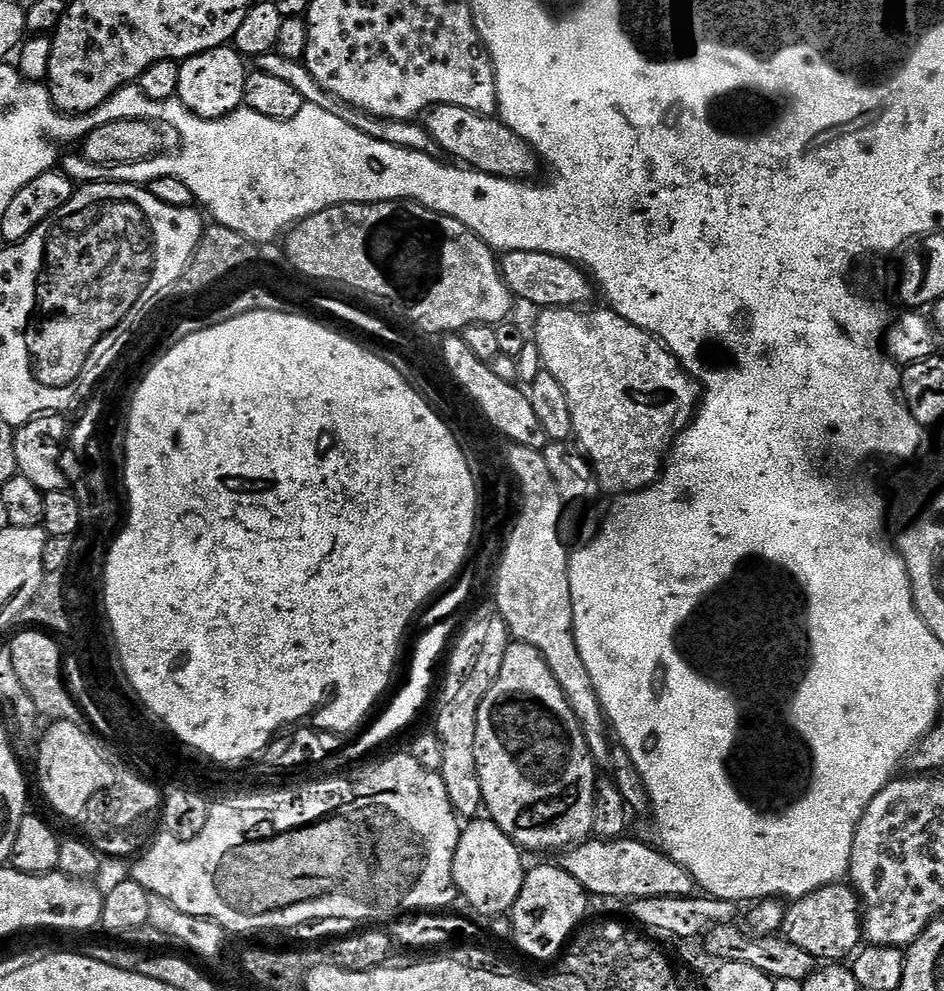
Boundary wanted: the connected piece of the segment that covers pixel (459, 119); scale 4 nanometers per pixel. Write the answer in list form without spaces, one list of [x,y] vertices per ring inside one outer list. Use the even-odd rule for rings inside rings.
[[[440,104],[423,117],[422,125],[425,131],[428,132],[433,145],[437,149],[440,147],[446,155],[453,156],[456,159],[453,161],[465,169],[473,172],[484,172],[497,180],[510,180],[513,182],[527,181],[532,178],[527,176],[532,176],[536,172],[537,157],[529,151],[523,140],[519,140],[508,127],[492,116],[480,116],[476,112],[462,110],[462,106]]]

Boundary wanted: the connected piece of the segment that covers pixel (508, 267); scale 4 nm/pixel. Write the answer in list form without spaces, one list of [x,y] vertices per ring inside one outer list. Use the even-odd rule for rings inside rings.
[[[510,252],[499,261],[500,275],[504,284],[512,292],[517,301],[525,300],[533,304],[536,310],[549,308],[579,309],[594,296],[594,285],[587,275],[576,265],[557,256],[541,252]]]

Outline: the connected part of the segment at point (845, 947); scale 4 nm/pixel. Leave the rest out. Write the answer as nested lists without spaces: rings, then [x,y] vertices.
[[[837,882],[830,888],[823,889],[811,896],[805,896],[803,900],[795,901],[786,911],[782,936],[798,950],[804,950],[806,954],[812,956],[813,961],[847,961],[862,944],[862,909],[855,891],[847,883]]]

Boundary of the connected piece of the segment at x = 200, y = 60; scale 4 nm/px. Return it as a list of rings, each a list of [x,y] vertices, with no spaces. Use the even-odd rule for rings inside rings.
[[[232,46],[215,48],[209,52],[191,56],[189,60],[185,60],[180,64],[176,96],[181,100],[185,108],[188,108],[193,115],[203,120],[217,120],[223,116],[228,116],[244,103],[244,87],[248,81],[249,73],[249,69],[244,68],[244,64],[246,64],[245,57],[241,56]]]

